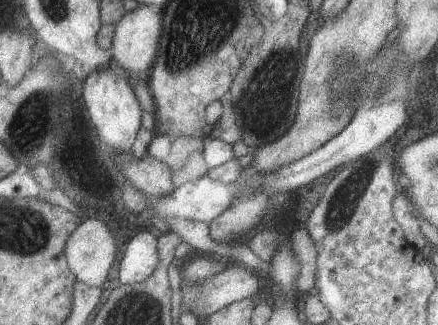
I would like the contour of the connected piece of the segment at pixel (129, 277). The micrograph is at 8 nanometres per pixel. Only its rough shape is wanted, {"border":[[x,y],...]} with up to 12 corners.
{"border":[[143,229],[119,264],[121,285],[138,284],[157,266],[158,235]]}

